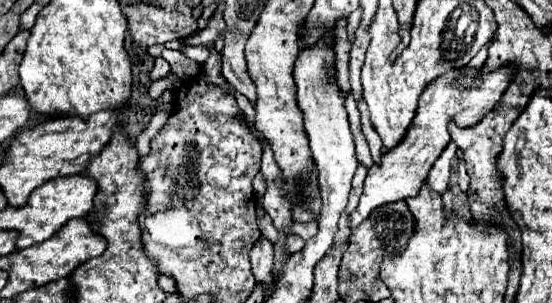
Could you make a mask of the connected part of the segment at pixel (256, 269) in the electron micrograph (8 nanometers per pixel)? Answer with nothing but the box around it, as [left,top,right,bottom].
[251,237,273,285]

